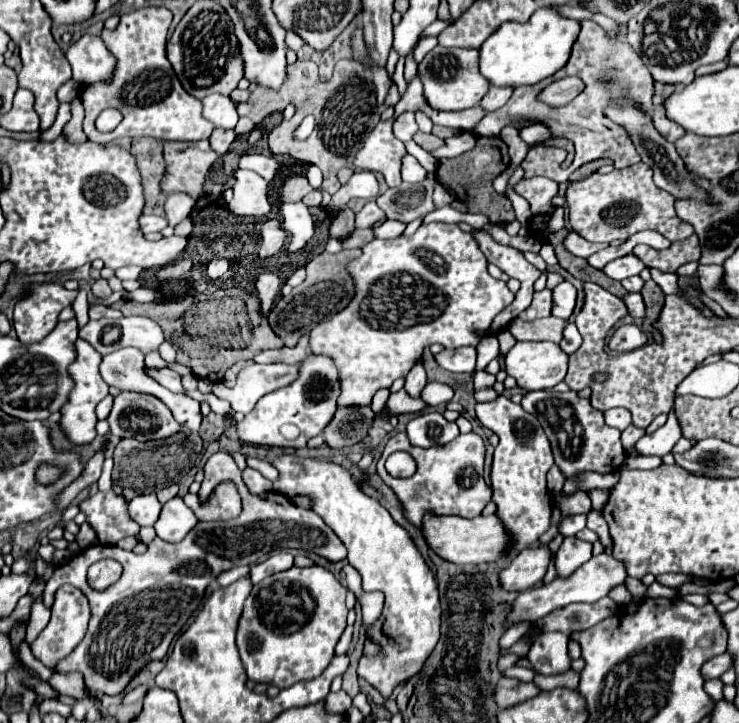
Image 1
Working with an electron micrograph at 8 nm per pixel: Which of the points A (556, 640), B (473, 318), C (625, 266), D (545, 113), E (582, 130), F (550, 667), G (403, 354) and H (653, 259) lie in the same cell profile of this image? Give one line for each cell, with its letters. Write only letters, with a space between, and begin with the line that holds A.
A F
B G
C
D E
H

